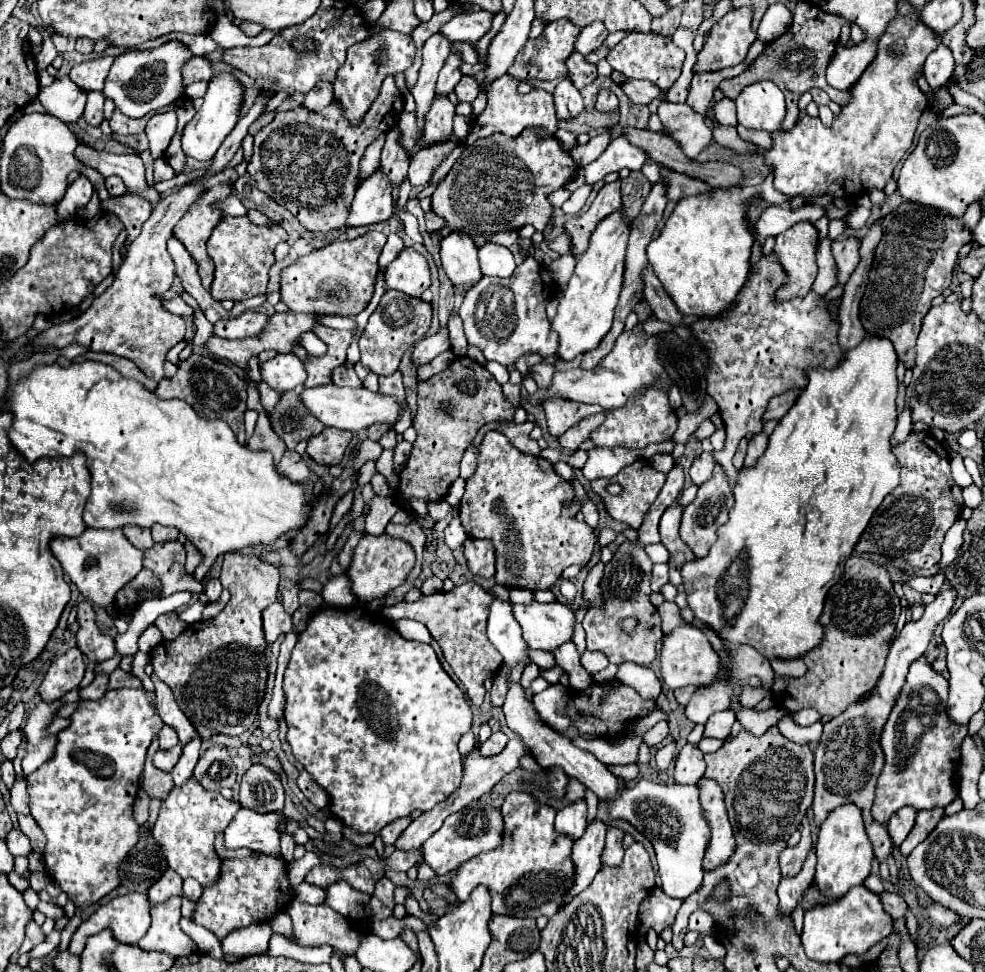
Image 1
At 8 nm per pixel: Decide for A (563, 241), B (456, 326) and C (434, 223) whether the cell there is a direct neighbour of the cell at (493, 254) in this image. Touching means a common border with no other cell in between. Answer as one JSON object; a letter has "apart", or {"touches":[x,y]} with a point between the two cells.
{"A":"apart","B":"apart","C":"apart"}

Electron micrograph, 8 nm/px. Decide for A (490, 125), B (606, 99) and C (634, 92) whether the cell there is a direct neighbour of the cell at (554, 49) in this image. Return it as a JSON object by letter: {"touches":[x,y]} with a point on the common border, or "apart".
{"A":{"touches":[513,76]},"B":"apart","C":"apart"}

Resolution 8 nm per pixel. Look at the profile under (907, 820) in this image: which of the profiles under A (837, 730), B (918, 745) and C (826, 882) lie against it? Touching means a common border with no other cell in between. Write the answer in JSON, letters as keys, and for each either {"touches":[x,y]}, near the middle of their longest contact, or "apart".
{"A":{"touches":[889,835]},"B":{"touches":[901,808]},"C":"apart"}

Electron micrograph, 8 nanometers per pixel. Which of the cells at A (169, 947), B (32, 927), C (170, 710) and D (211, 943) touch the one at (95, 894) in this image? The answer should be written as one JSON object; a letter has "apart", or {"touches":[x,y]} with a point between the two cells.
{"A":"apart","B":"apart","C":{"touches":[158,715]},"D":"apart"}

